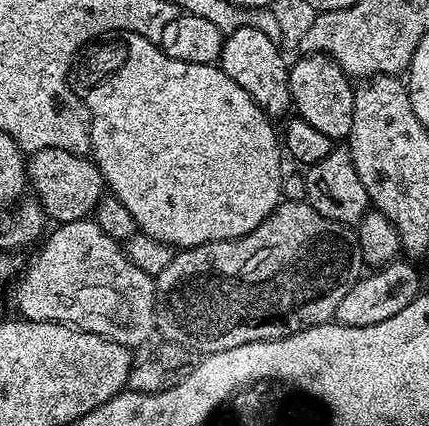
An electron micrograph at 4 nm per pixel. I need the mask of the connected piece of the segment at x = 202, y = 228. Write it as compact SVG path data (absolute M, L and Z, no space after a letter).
M133 34L132 60L124 64L124 72L120 72L120 76L116 76L112 84L104 84L100 92L92 92L92 116L96 116L96 124L92 124L92 136L96 136L96 152L91 159L100 167L107 191L118 197L122 206L126 206L126 210L130 210L141 233L171 245L173 249L183 250L199 244L242 238L258 227L282 202L280 187L286 175L286 168L280 165L281 137L277 129L276 132L272 129L273 121L268 113L259 108L254 98L250 98L250 94L246 94L246 90L242 90L242 86L238 86L238 82L234 82L234 78L226 75L216 64L178 62L167 56L157 41Z

